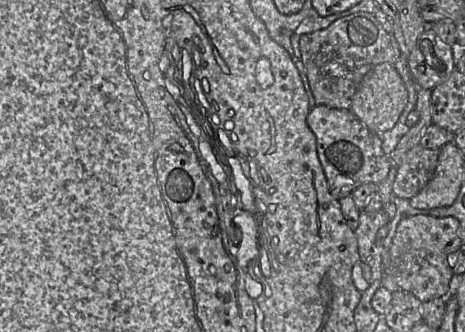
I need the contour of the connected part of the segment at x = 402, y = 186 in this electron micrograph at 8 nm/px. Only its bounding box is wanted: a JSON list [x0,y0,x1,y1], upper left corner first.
[392,144,440,199]

